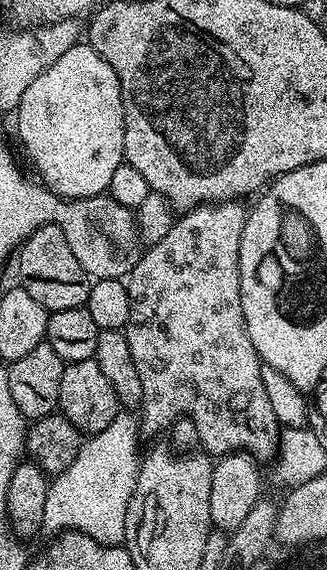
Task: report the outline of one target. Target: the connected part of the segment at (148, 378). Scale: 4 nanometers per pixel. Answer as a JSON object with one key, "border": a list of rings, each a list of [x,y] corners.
{"border":[[[241,200],[222,201],[219,205],[198,205],[196,208],[183,212],[175,220],[172,231],[164,235],[155,245],[149,246],[143,252],[142,258],[134,264],[134,269],[128,275],[126,290],[130,296],[130,322],[124,330],[128,339],[128,351],[132,351],[132,363],[136,363],[136,371],[140,374],[140,384],[144,386],[144,399],[140,410],[140,429],[143,434],[162,433],[169,430],[174,421],[181,417],[190,417],[196,425],[199,436],[199,446],[207,454],[215,458],[225,457],[228,453],[248,453],[255,461],[265,463],[278,452],[278,435],[280,426],[272,411],[271,400],[264,391],[264,381],[261,379],[262,360],[258,357],[256,347],[252,347],[252,339],[246,330],[242,304],[240,303],[240,275],[238,260],[240,259],[240,235],[244,235],[244,223],[248,212],[247,206]]]}

